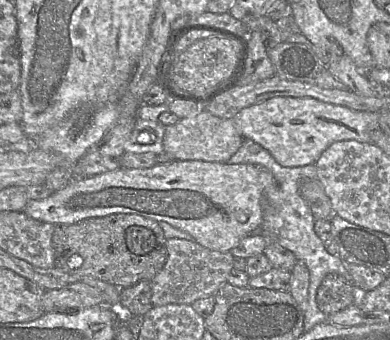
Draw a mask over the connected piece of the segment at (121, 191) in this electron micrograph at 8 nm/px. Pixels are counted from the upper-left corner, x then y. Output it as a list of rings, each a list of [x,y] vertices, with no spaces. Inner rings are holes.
[[[199,160],[171,161],[150,168],[118,168],[87,178],[74,178],[65,188],[41,200],[31,200],[24,208],[31,218],[53,225],[71,225],[80,221],[116,213],[138,214],[157,222],[166,222],[182,230],[210,250],[228,252],[246,236],[260,230],[269,190],[276,180],[265,167],[255,164],[231,164]]]

